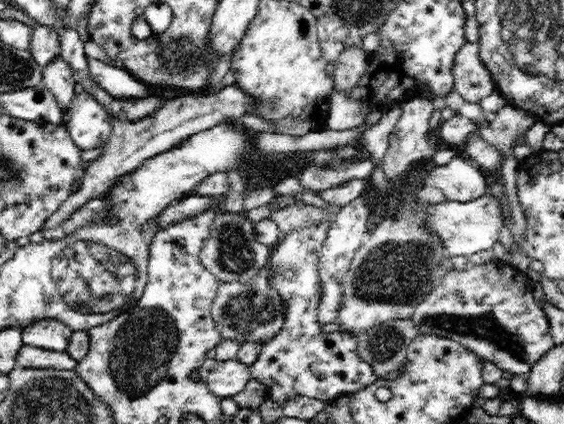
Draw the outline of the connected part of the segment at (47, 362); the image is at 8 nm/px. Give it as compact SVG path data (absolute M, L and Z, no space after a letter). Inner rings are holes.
M24 343L17 353L17 367L25 369L56 369L72 371L78 367L78 361L70 358L65 351L50 351L39 347L32 347L27 343Z

